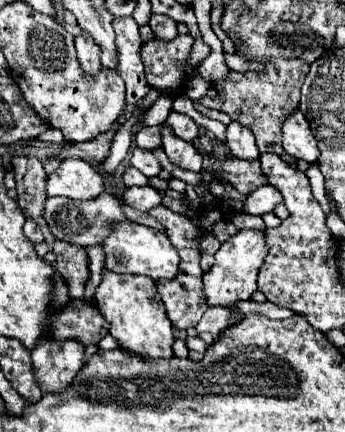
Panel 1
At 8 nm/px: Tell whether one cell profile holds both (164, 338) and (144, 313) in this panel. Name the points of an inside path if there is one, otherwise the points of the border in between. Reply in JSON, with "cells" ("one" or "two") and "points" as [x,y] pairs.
{"cells":"one","points":[[160,338]]}

